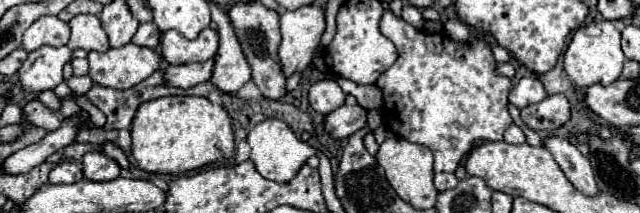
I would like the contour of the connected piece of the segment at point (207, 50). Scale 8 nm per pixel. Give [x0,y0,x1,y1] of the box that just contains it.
[161,29,219,65]

